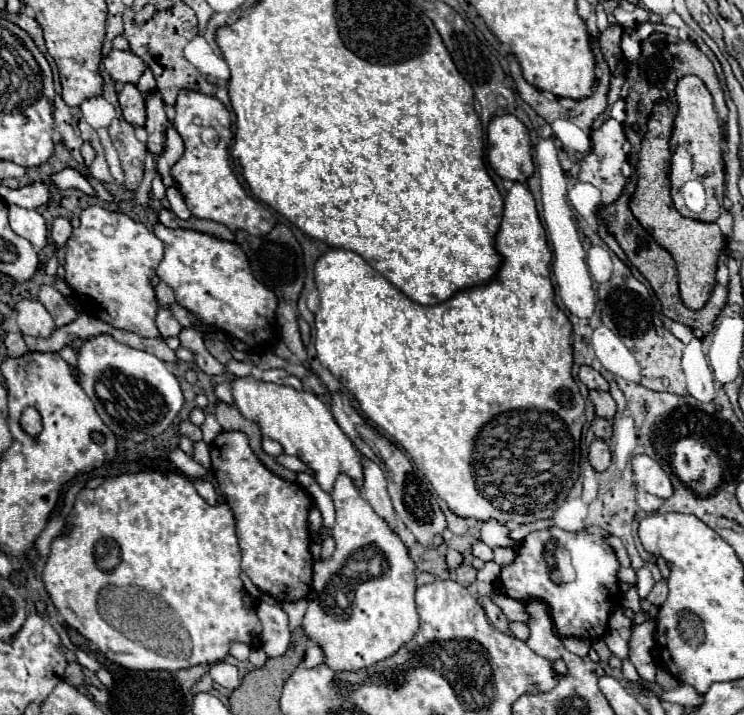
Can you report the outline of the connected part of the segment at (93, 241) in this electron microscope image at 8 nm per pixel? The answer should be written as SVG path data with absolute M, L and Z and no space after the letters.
M100 205L86 207L80 215L80 227L66 243L66 281L74 289L78 307L92 317L140 337L162 337L154 321L158 303L150 285L162 257L164 243L146 225Z

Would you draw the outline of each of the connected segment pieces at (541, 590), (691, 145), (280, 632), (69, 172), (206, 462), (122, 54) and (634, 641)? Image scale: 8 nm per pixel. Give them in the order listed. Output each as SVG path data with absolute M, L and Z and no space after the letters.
M550 527L530 533L520 545L516 561L502 569L500 579L506 595L516 601L546 601L554 627L562 637L602 637L608 631L608 617L614 609L612 601L618 603L620 599L620 585L616 577L620 563L612 547L602 541L606 535L608 533L600 531L600 527L588 527L576 533Z
M686 75L676 85L678 115L670 139L672 163L670 183L674 206L684 217L716 221L724 203L724 163L722 163L722 125L712 105L712 95L694 75Z
M260 601L256 605L256 613L262 621L262 649L268 657L284 655L290 645L290 629L288 629L288 615L282 605L268 605Z
M64 169L62 171L62 189L80 189L88 195L96 195L92 185L76 169Z
M204 441L194 443L194 453L192 453L192 459L200 461L200 463L202 463L202 467L205 467L206 469L211 468L210 451L208 451L208 445L206 445Z
M112 49L104 57L104 67L114 81L134 83L134 85L138 83L140 75L146 69L144 61L138 55L134 55L132 51L120 51L120 49Z
M646 619L642 625L636 625L630 633L630 661L634 663L638 675L646 683L654 683L656 679L656 665L650 655L650 649L654 645L654 633L656 633L656 621Z

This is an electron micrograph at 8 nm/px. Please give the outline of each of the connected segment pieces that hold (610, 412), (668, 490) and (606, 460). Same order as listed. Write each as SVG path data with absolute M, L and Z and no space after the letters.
M590 391L590 399L594 403L596 415L604 417L604 419L612 419L616 413L616 401L612 399L610 393L606 391Z
M636 455L632 459L634 481L638 489L644 489L660 499L668 499L672 495L672 483L666 471L648 455Z
M596 439L592 445L590 445L590 465L596 469L596 471L606 471L610 467L610 449L608 445L602 441L602 439Z

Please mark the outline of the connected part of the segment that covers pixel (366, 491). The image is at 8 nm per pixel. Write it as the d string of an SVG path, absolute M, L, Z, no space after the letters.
M362 455L362 467L364 467L364 483L362 483L362 495L368 499L368 503L374 507L374 511L392 523L392 529L396 529L396 517L394 517L394 507L390 501L390 495L386 491L386 477L384 471L380 469L378 463L370 461L368 457Z

